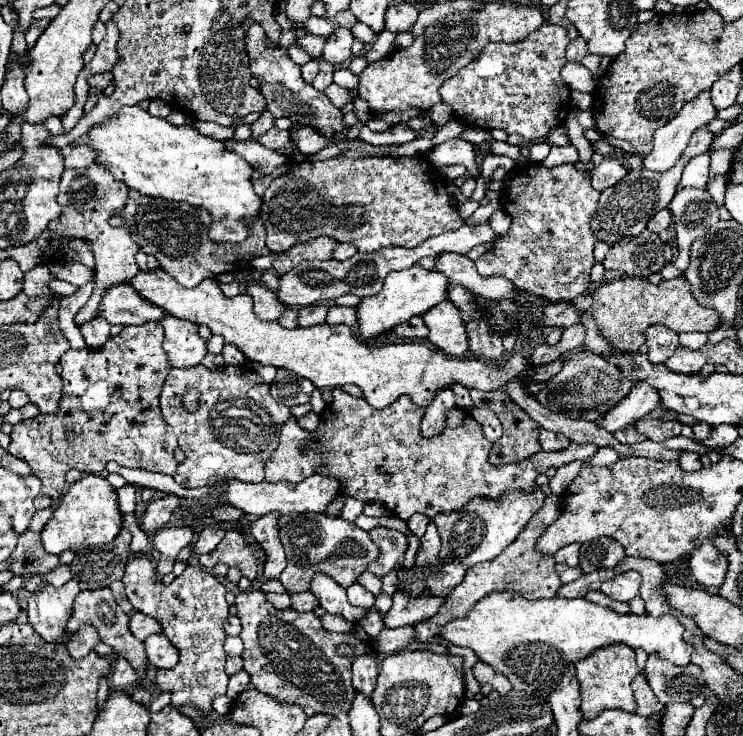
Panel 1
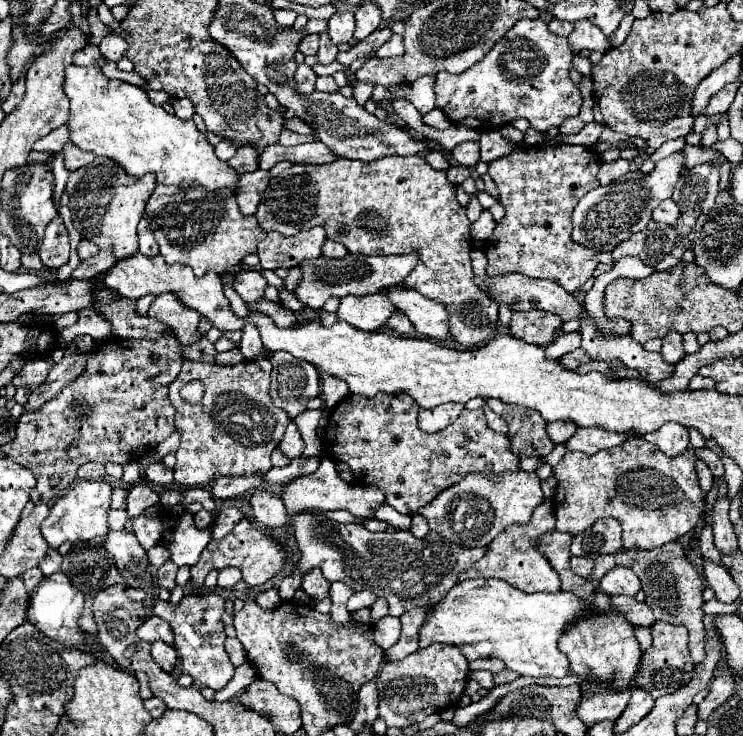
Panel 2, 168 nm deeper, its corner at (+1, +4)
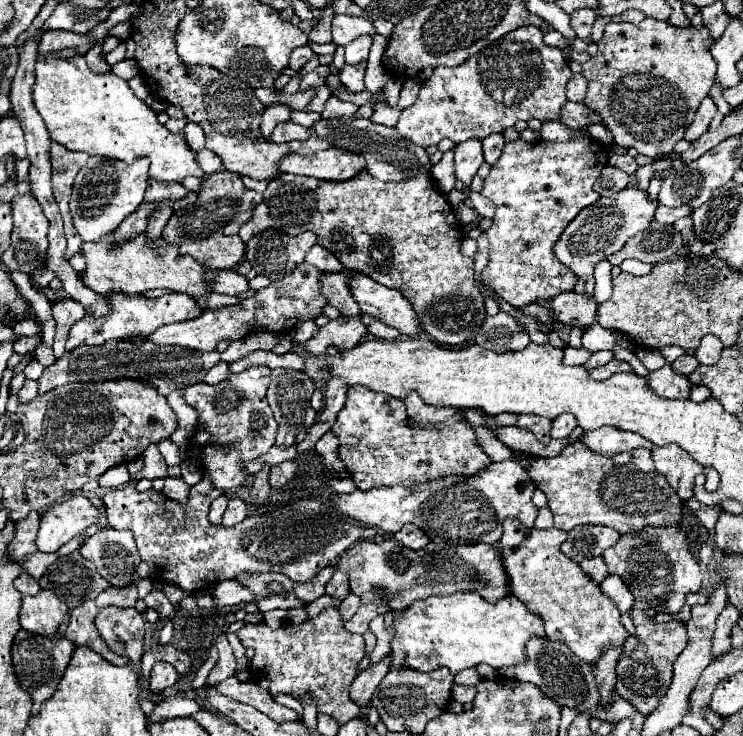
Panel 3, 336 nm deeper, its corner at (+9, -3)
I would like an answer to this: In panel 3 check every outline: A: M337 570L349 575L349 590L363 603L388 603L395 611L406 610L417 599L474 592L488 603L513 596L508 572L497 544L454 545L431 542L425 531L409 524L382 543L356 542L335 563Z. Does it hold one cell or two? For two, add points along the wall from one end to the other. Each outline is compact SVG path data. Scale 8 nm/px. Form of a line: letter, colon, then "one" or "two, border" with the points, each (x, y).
A: two, border (391, 535), (397, 542), (412, 549), (419, 549), (430, 542)

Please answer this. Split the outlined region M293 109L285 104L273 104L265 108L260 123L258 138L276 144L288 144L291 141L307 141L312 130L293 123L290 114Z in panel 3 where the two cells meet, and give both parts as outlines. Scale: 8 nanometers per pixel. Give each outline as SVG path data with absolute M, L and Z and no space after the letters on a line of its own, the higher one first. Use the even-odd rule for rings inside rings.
M273 104L271 107L265 108L260 123L258 138L262 140L268 138L270 133L274 131L274 128L279 125L279 123L284 123L285 121L289 121L291 119L290 114L292 111L293 109L285 104Z
M293 121L279 123L265 140L276 144L288 144L291 141L307 141L312 134L312 130L302 125L297 125Z

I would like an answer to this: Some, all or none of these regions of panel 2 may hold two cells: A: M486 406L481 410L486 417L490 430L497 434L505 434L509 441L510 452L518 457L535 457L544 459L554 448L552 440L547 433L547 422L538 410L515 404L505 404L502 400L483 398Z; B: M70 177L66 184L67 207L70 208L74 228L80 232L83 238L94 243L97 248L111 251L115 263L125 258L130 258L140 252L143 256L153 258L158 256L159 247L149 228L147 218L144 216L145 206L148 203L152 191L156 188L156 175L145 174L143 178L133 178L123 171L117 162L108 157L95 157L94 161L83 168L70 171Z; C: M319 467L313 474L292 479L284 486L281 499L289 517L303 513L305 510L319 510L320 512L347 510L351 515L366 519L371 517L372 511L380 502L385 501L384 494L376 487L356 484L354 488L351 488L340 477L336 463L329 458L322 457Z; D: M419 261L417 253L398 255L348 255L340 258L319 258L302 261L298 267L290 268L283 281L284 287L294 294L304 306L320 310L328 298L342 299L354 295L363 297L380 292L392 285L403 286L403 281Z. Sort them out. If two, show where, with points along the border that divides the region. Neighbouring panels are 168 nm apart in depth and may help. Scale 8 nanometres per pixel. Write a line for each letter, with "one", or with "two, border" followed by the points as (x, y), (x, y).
A: two, border (486, 405), (505, 422), (505, 434)
B: two, border (144, 216), (139, 220), (136, 227), (139, 251)
C: one
D: two, border (296, 267), (301, 271), (301, 278), (293, 292)

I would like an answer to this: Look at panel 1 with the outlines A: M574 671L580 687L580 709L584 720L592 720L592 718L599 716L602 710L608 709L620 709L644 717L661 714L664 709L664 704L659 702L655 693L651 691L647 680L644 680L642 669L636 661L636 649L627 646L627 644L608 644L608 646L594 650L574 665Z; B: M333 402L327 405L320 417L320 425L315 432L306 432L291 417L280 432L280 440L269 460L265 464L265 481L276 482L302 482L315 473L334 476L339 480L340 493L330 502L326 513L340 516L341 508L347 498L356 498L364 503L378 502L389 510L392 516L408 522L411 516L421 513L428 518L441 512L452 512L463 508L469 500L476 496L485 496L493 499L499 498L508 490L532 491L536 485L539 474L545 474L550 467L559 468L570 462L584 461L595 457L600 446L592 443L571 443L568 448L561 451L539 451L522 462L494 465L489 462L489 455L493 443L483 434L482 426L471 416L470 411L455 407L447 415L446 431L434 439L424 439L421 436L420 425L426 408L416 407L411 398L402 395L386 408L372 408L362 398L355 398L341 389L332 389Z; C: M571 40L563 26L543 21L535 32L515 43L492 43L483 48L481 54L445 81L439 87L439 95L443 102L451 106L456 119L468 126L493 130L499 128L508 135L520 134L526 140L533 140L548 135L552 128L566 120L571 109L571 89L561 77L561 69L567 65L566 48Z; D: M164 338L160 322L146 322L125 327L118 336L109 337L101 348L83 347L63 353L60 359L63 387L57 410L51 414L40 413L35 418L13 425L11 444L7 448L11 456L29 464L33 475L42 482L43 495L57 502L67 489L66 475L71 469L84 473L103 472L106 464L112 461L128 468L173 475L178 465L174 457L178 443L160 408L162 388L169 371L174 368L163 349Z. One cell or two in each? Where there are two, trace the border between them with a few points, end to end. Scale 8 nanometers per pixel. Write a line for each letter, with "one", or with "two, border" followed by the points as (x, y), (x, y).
A: two, border (641, 673), (630, 683), (635, 703), (634, 712)
B: one
C: one
D: one

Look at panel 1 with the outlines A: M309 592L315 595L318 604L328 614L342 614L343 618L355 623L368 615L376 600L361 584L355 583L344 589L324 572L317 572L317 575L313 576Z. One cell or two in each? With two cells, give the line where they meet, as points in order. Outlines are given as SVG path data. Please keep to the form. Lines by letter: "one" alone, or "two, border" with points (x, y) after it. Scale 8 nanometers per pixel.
A: two, border (346, 589), (346, 598), (352, 605), (368, 610)

